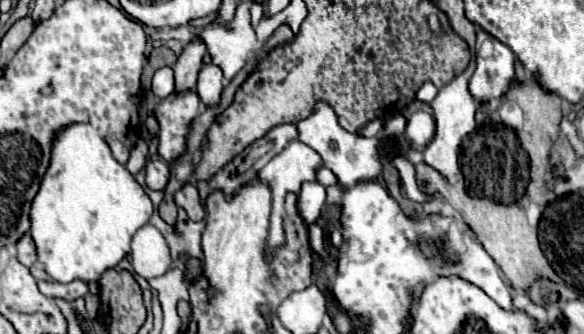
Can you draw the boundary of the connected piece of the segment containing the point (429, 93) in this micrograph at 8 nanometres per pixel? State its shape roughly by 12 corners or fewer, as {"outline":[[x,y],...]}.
{"outline":[[432,82],[418,90],[416,98],[430,104],[438,94]]}

